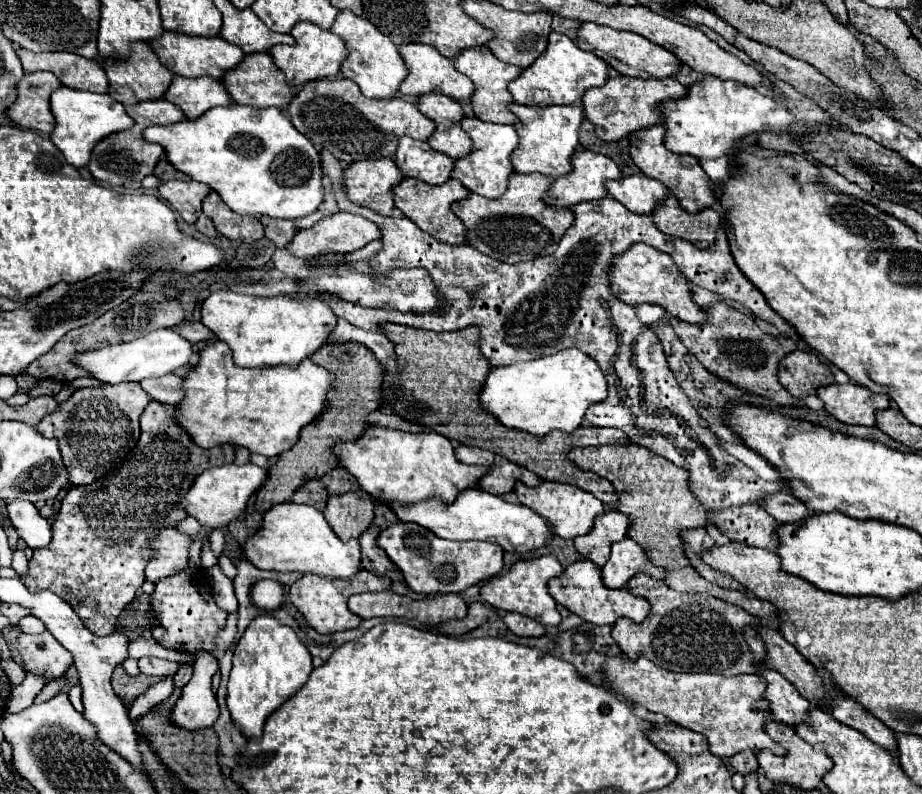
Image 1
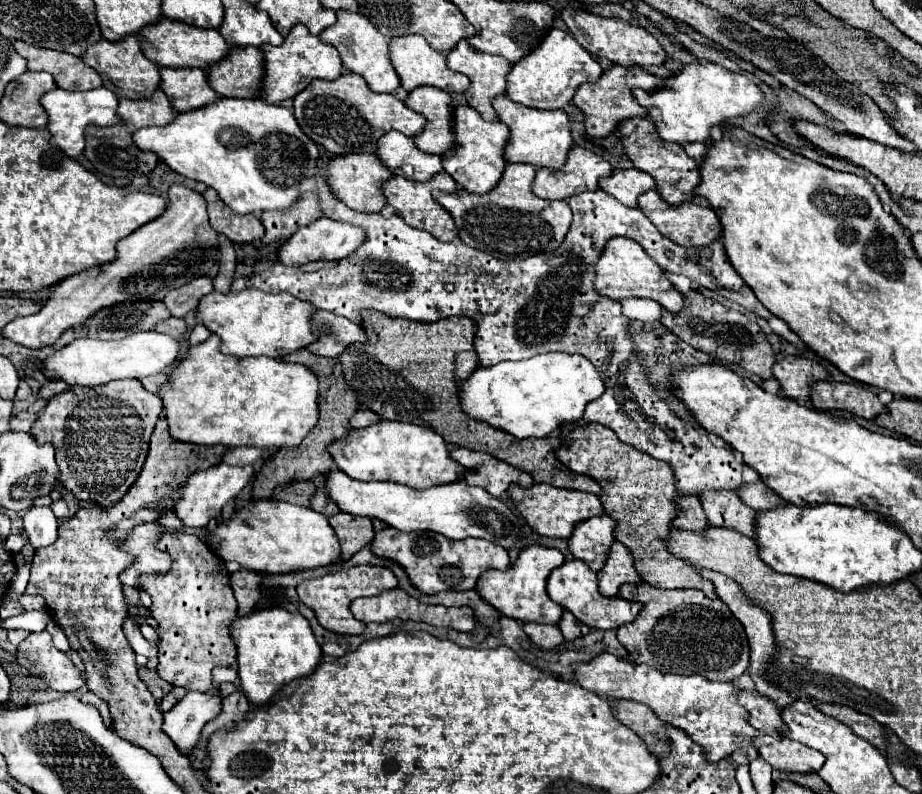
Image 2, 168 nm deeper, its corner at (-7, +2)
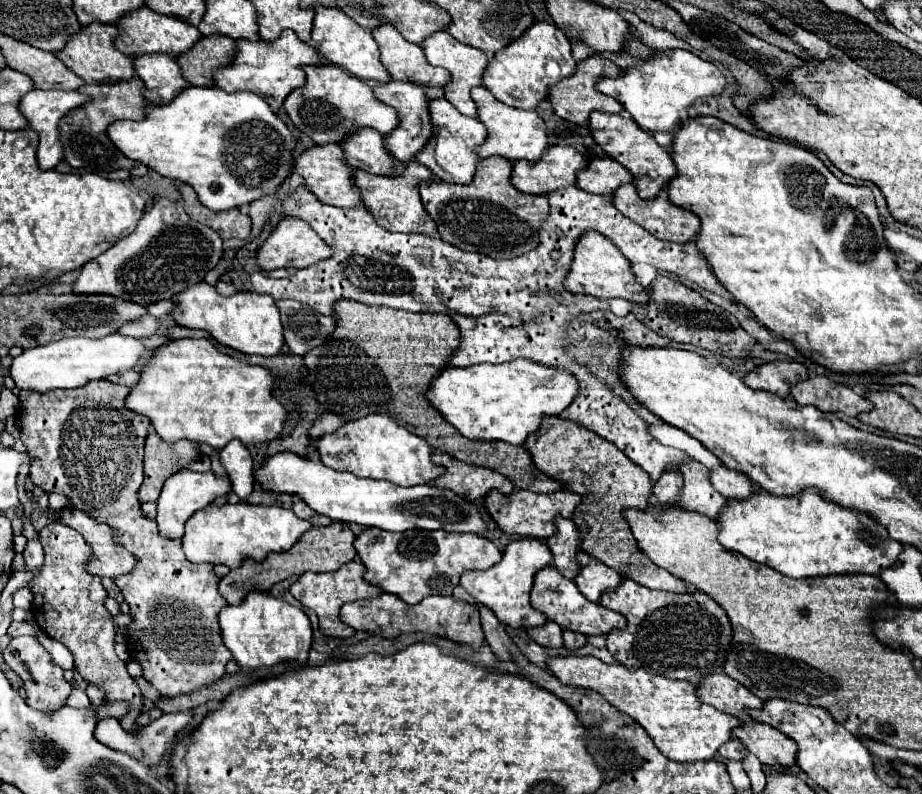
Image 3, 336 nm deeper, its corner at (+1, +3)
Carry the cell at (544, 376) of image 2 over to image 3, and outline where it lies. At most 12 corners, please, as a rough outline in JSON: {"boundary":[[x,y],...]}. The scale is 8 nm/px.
{"boundary":[[529,360],[445,368],[427,400],[471,440],[521,446],[577,380]]}

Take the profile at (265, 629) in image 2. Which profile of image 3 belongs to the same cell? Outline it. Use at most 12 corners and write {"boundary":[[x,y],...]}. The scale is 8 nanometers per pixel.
{"boundary":[[269,592],[219,614],[243,672],[307,662],[307,614]]}

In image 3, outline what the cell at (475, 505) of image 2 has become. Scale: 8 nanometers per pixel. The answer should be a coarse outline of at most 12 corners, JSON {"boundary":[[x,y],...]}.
{"boundary":[[293,452],[253,470],[335,522],[483,534],[477,506],[429,484],[357,478]]}

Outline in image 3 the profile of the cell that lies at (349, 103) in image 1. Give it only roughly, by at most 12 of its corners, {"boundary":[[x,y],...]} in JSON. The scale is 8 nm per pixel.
{"boundary":[[305,66],[283,104],[315,144],[397,126],[395,108],[339,66]]}

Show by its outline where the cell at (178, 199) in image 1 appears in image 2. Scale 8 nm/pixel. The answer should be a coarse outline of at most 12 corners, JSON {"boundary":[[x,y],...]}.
{"boundary":[[169,187],[167,211],[117,261],[57,283],[3,327],[29,349],[123,301],[161,301],[217,261],[207,201]]}

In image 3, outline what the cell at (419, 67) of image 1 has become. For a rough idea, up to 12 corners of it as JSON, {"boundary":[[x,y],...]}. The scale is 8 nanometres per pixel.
{"boundary":[[389,24],[373,38],[393,80],[445,86],[449,72]]}

